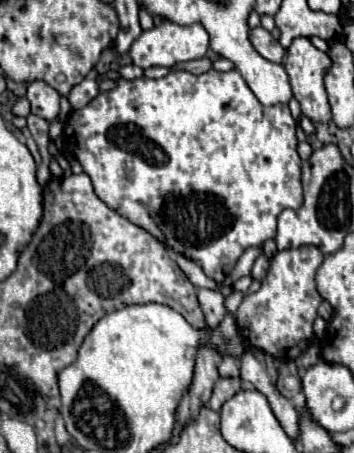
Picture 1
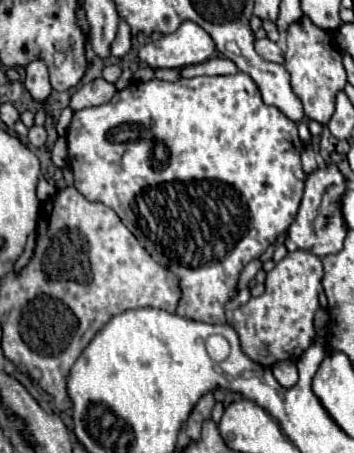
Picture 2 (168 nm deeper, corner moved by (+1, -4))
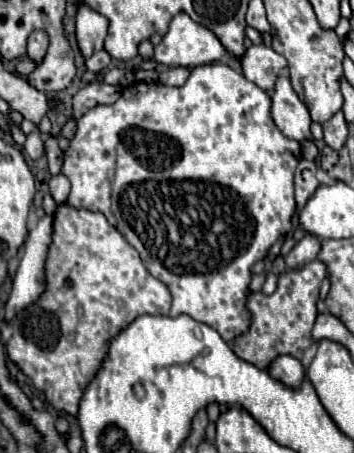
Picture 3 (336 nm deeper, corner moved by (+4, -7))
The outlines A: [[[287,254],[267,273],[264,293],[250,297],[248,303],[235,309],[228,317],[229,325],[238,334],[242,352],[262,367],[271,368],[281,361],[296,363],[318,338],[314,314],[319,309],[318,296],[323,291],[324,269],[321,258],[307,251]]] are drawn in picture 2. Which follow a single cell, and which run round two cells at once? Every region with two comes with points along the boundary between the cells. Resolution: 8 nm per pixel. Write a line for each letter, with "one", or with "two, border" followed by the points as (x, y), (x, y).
A: one

